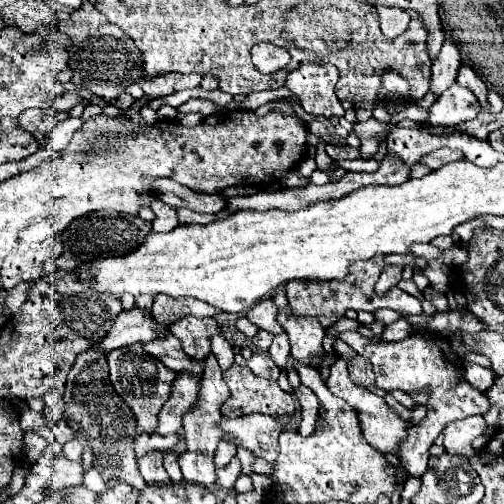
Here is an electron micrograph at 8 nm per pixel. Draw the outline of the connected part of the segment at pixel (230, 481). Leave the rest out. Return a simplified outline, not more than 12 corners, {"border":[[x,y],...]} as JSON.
{"border":[[234,457],[216,469],[218,487],[232,489],[242,469]]}

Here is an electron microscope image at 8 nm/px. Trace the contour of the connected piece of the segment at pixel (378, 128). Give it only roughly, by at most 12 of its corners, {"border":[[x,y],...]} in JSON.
{"border":[[354,123],[362,141],[360,159],[370,159],[394,123]]}

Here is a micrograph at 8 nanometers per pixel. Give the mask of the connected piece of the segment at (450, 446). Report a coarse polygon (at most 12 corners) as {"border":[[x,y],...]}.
{"border":[[484,417],[450,423],[444,449],[450,455],[472,457],[472,441],[490,435]]}

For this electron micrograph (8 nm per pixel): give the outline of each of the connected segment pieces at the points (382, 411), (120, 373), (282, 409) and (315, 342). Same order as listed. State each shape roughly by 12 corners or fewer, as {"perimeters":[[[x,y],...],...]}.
{"perimeters":[[[346,363],[330,367],[328,389],[360,413],[366,441],[400,455],[408,421],[352,383]],[[140,343],[108,353],[110,381],[154,433],[174,371]],[[234,363],[224,371],[224,417],[292,417],[296,401],[276,381]],[[288,305],[276,319],[290,337],[290,355],[308,363],[324,353],[318,319],[294,315]]]}

